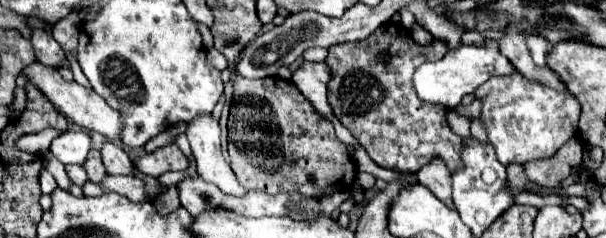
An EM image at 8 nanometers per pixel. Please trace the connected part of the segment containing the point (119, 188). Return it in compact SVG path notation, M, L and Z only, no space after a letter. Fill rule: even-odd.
M105 176L99 184L87 182L81 186L85 196L99 196L105 192L119 192L123 196L129 196L133 202L143 202L143 182L135 176Z

